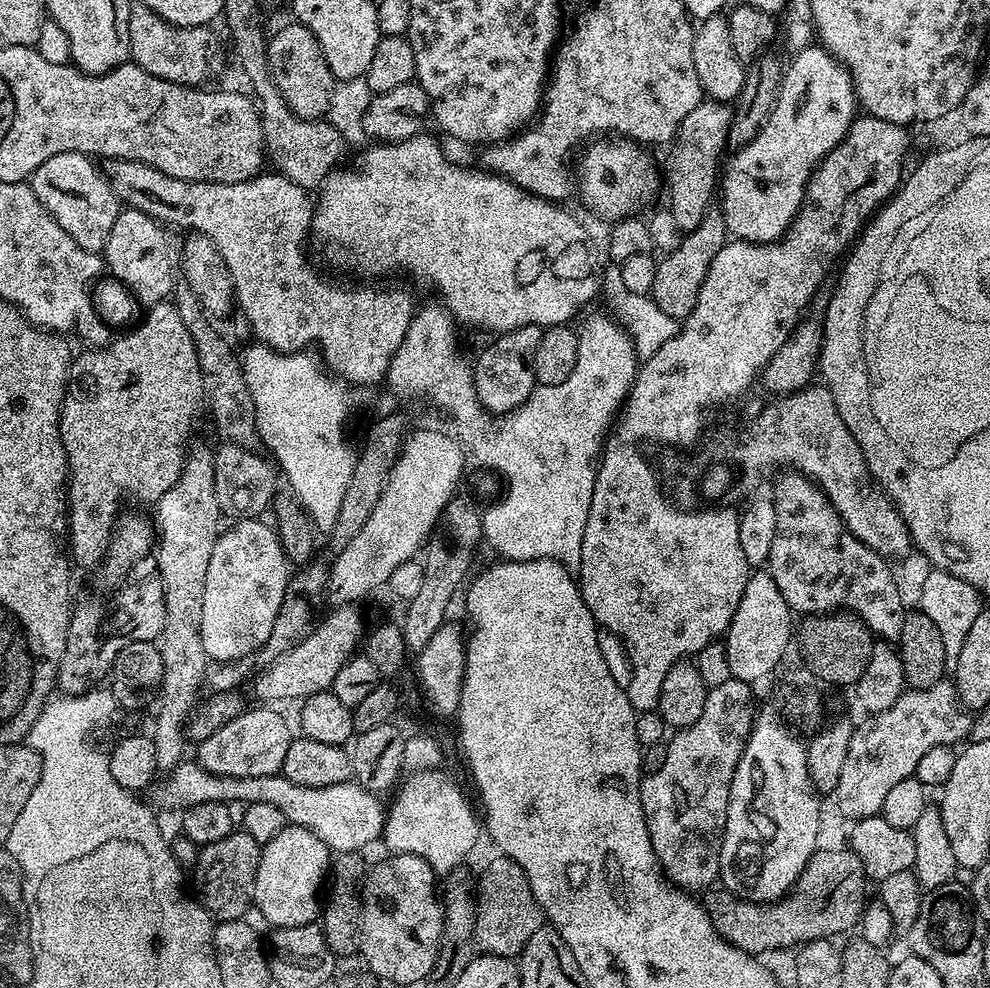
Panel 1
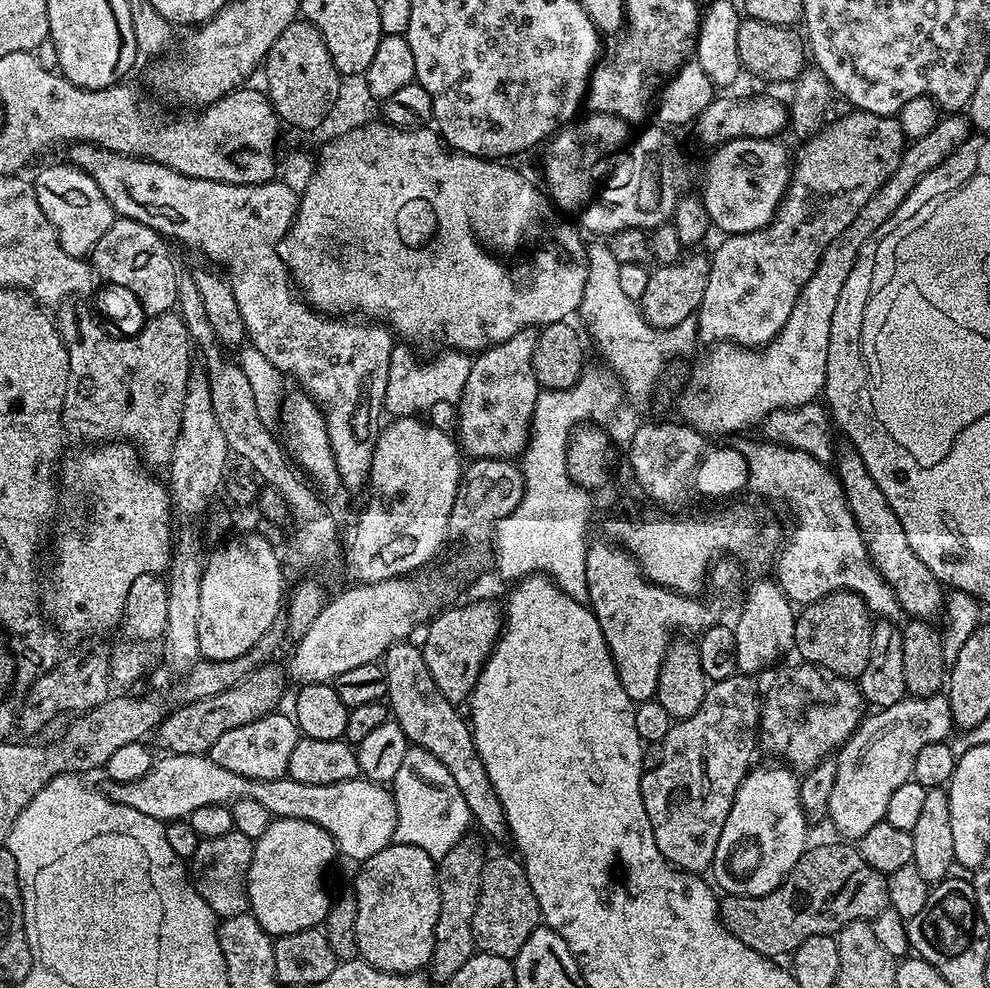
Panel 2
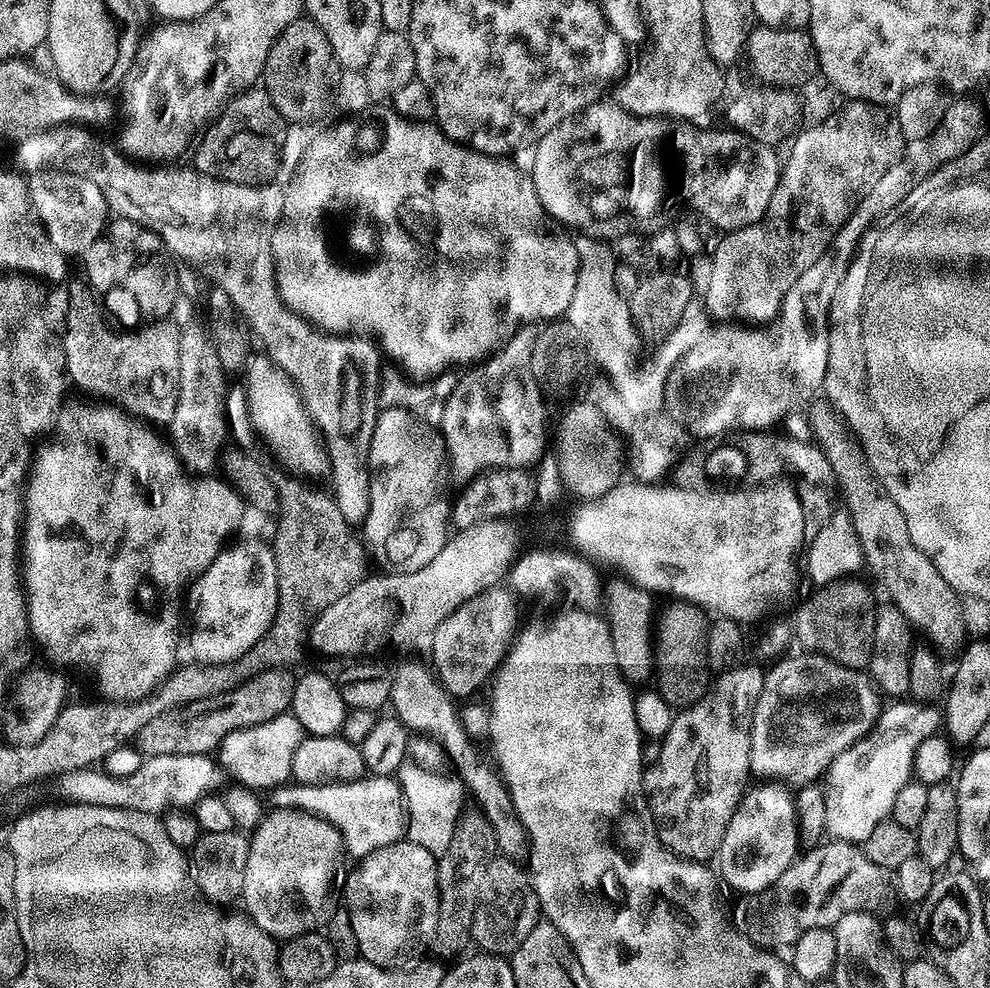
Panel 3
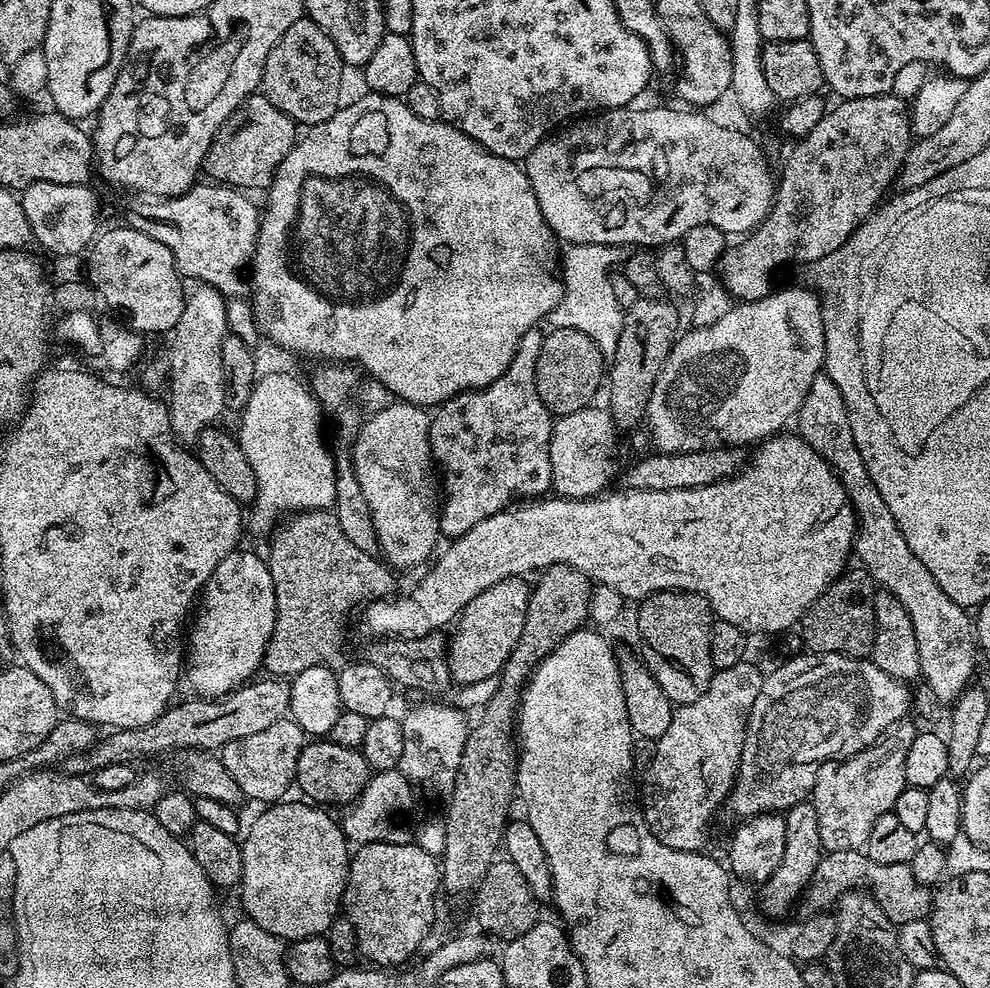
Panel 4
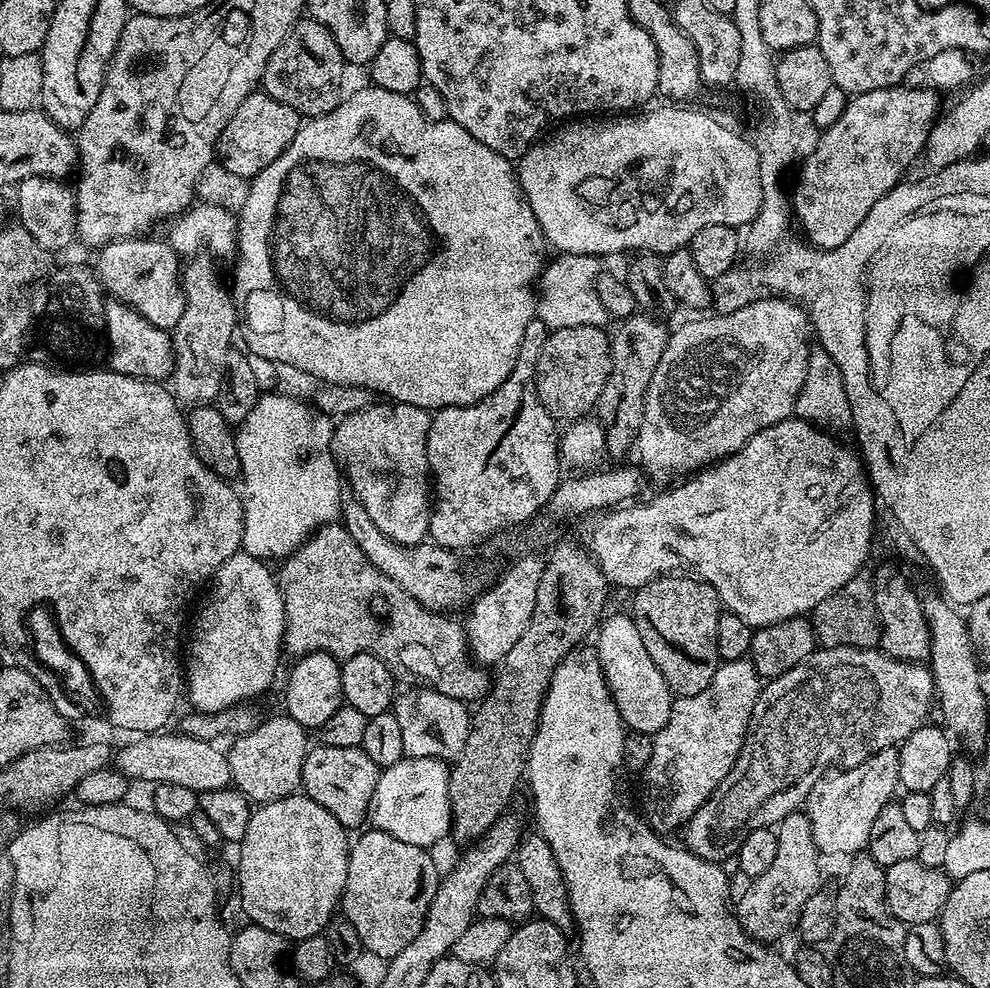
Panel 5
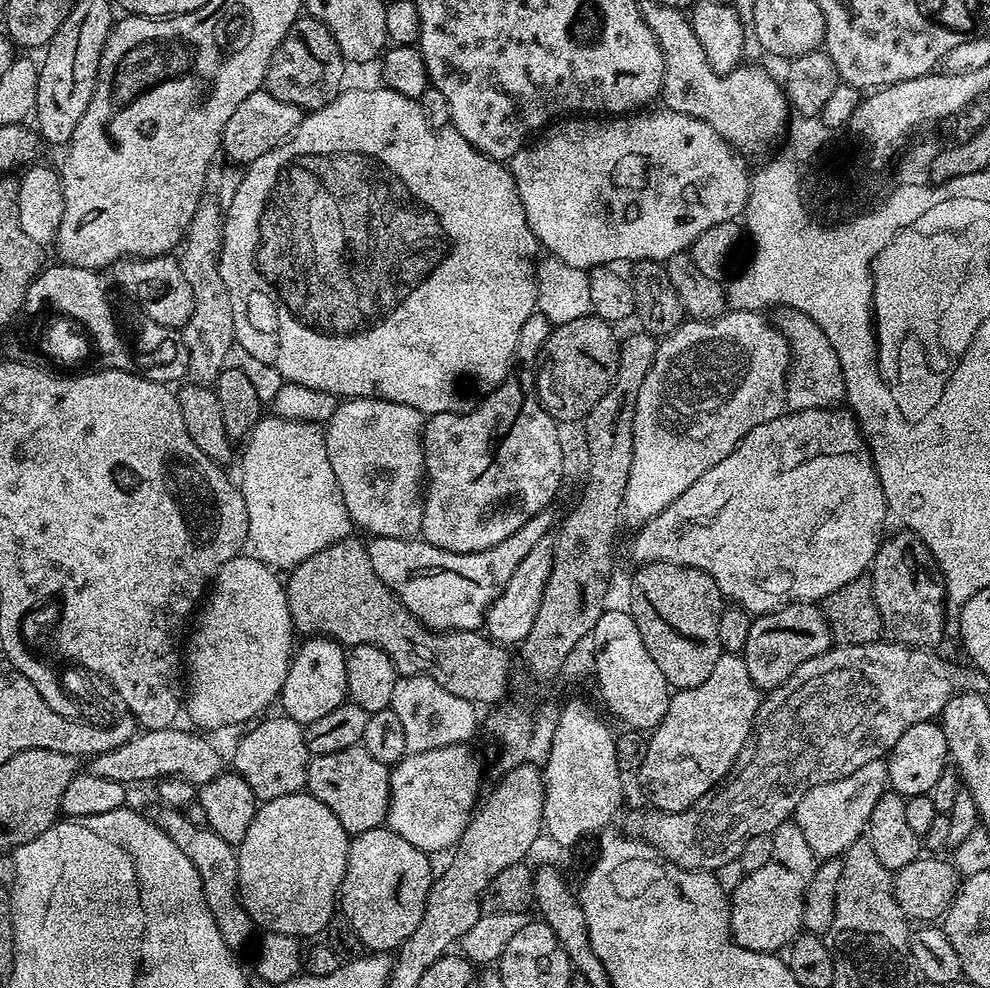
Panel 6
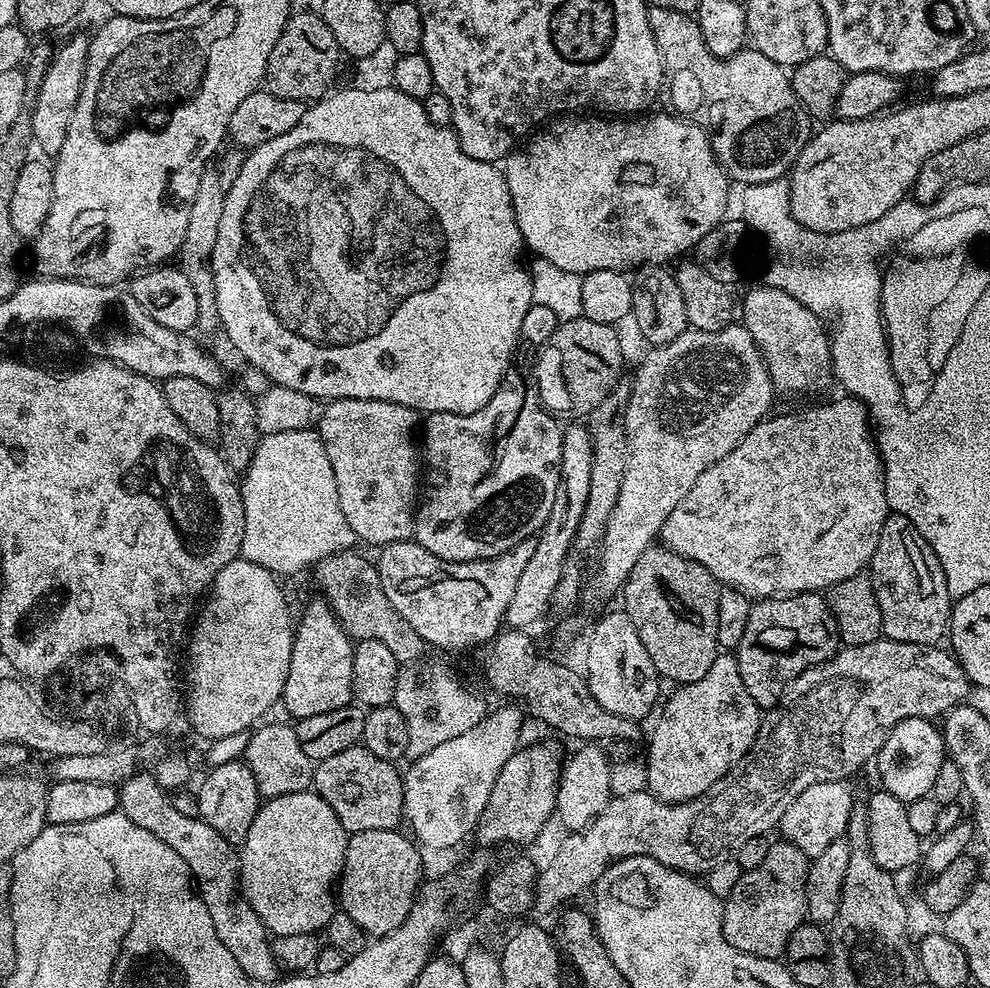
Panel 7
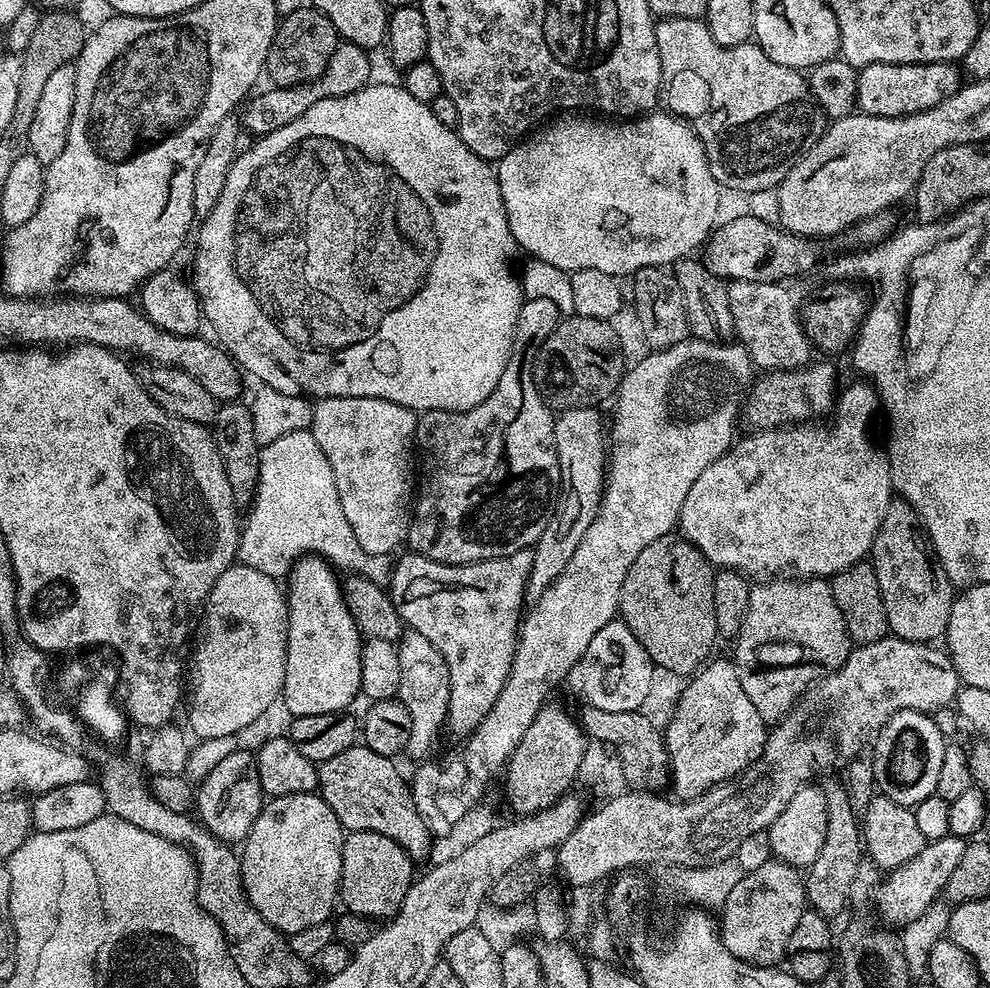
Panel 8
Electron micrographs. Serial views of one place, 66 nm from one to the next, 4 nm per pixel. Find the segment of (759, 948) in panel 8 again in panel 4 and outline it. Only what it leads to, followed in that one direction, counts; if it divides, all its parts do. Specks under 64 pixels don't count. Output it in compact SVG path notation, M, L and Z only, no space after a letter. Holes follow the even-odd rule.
M811 802L794 805L783 813L786 826L786 850L782 850L782 862L768 880L759 885L760 908L768 916L784 916L792 908L796 899L801 899L806 885L811 880L822 855L822 845L818 834L818 810Z

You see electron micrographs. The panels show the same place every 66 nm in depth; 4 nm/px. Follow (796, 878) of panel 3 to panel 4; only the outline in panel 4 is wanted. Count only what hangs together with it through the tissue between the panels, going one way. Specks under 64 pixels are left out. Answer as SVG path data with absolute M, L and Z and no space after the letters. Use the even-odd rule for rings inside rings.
M854 848L821 855L818 866L806 885L806 900L808 896L808 904L812 907L809 909L828 910L847 892L857 890L863 890L875 898L886 918L890 918L890 922L897 926L925 919L932 910L933 893L925 885L917 882L911 873L910 864L886 866L874 862L863 851Z

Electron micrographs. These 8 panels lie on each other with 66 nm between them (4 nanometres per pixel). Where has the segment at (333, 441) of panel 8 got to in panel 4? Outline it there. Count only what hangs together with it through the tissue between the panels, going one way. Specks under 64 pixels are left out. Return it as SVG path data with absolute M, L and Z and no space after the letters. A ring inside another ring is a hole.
M394 402L386 406L386 410L371 413L361 423L360 433L353 440L350 449L352 469L356 471L358 486L362 486L366 506L372 515L379 551L381 553L384 551L383 559L396 570L418 567L428 555L431 557L437 551L436 539L441 539L442 536L440 530L442 504L438 499L438 476L434 471L430 446L430 416L424 412L427 411L419 404Z

